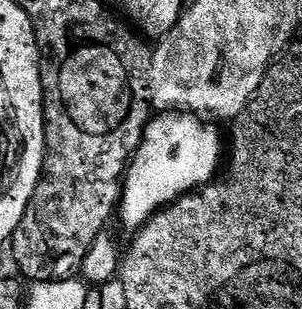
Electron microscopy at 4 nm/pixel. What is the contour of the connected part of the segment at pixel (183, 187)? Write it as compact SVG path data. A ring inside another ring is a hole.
M162 112L147 126L122 187L120 218L122 214L122 222L130 232L141 230L155 214L183 194L201 190L219 177L224 146L222 150L222 138L214 126L217 125L207 124L199 115L189 112Z

